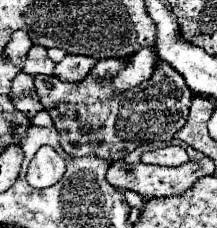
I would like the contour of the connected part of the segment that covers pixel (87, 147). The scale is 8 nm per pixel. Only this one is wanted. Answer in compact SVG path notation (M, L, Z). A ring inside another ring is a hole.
M104 58L98 60L96 66L92 68L92 72L80 80L80 82L62 82L56 76L36 76L34 84L36 90L40 92L40 100L44 104L44 110L52 116L54 126L60 134L60 146L64 148L66 154L70 156L100 156L104 160L108 160L110 164L116 162L120 156L124 156L124 152L130 152L132 148L138 148L142 144L148 144L152 140L164 140L170 142L176 132L184 126L186 118L188 118L188 108L190 108L190 100L192 100L192 90L186 86L184 78L180 76L180 72L176 72L170 64L166 62L158 62L154 68L154 74L150 80L138 84L136 88L130 88L118 96L112 94L112 76L116 76L120 70L124 70L124 66L128 64L128 58ZM88 126L90 130L84 132L82 128Z

